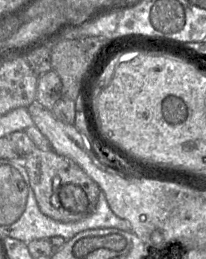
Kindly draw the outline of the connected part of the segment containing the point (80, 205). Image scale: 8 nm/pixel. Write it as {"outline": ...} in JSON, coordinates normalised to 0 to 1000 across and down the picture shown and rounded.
{"outline":[[[175,568],[121,602],[117,641],[189,807],[214,830],[286,857],[359,857],[456,822],[485,726],[359,622],[252,575]]]}

